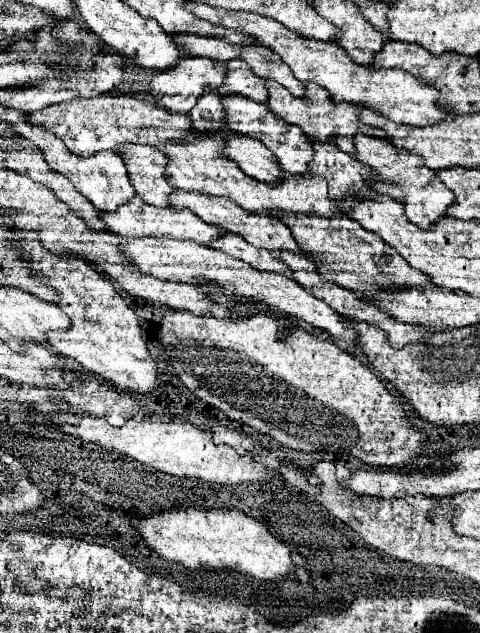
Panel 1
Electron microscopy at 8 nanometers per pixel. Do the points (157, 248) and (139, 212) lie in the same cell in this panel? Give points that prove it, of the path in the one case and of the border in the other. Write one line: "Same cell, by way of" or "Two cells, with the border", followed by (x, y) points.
Two cells, with the border (121, 237), (155, 237), (165, 240), (179, 239), (195, 241), (200, 245), (208, 246)

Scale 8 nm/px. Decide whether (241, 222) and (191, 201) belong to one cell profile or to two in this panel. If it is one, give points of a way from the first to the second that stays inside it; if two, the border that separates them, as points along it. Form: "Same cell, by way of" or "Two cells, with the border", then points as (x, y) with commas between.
Same cell, by way of (216, 210)

